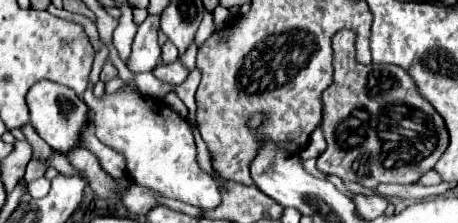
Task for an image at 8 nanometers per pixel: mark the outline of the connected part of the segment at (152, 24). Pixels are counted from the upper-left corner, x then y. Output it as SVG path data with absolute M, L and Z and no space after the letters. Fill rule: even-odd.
M148 16L144 24L138 26L138 34L132 44L132 52L126 60L126 68L132 74L152 72L160 64L160 44L158 44L158 16Z

